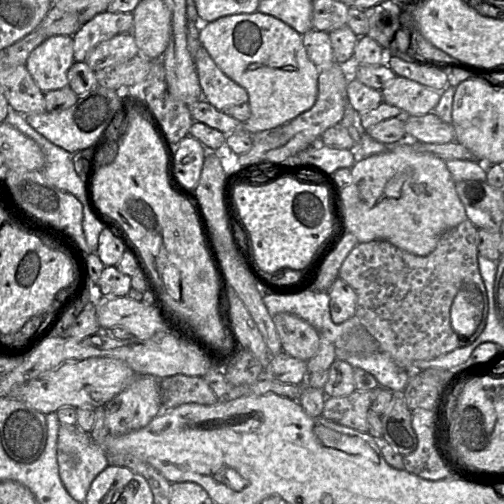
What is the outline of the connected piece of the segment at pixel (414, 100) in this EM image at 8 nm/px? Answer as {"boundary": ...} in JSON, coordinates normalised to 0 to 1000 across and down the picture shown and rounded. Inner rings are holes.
{"boundary":[[[786,151],[756,185],[760,202],[790,212],[810,228],[857,222],[875,192],[871,181],[798,151]]]}

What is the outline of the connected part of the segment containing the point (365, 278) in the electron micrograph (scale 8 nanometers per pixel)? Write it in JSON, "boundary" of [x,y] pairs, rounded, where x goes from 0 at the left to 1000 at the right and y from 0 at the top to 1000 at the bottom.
{"boundary":[[[925,435],[883,460],[863,496],[847,508],[806,500],[768,478],[740,476],[712,482],[683,516],[673,550],[708,583],[704,627],[750,679],[754,696],[794,728],[815,732],[821,718],[857,714],[935,685],[958,659],[968,627],[968,585],[948,526],[948,456]]]}

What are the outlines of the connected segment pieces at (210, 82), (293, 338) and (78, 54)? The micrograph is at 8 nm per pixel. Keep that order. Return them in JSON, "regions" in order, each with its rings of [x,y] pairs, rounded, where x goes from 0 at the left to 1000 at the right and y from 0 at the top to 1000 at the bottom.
{"regions":[[[[401,91],[385,115],[401,194],[435,220],[492,204],[490,181],[452,155]]],[[[577,621],[548,623],[542,639],[560,683],[560,698],[605,718],[631,698],[635,663],[611,639]]],[[[214,20],[165,46],[145,75],[145,113],[151,123],[169,121],[177,105],[202,81],[234,67],[262,65],[264,28]]]]}

